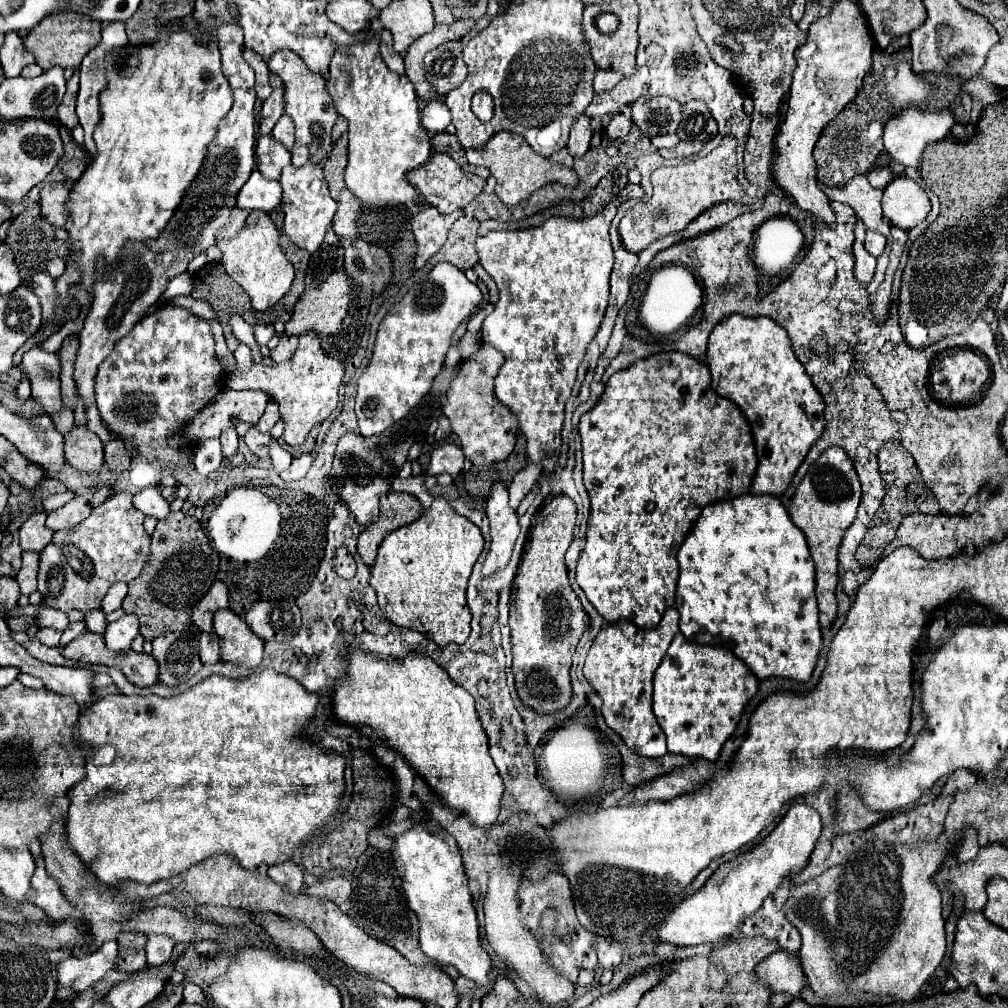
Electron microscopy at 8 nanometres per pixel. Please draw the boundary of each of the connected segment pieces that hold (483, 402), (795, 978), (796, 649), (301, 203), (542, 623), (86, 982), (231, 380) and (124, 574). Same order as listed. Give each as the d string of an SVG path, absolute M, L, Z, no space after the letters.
M481 344L479 350L469 360L461 362L459 372L453 376L447 390L447 402L445 402L443 414L449 418L451 428L457 434L465 456L475 466L505 460L513 452L513 446L515 446L517 418L507 406L503 406L497 400L495 390L493 390L493 380L503 360L505 358L497 348L489 344Z
M773 952L755 968L757 976L765 980L773 992L789 992L799 994L799 990L805 984L803 968L799 964L799 958L793 958L787 952Z
M743 494L703 508L701 516L677 552L679 628L687 640L723 646L739 656L759 678L783 676L807 682L821 650L819 608L815 600L815 566L803 532L791 522L785 506L775 496Z
M289 164L287 168L283 168L279 184L283 188L283 204L281 204L285 212L283 232L295 246L305 248L307 252L315 252L321 246L323 236L331 226L331 220L337 210L337 202L329 196L327 182L323 178L323 168L319 164L305 164L301 168Z
M555 496L547 502L535 518L529 550L523 554L515 576L515 608L511 608L509 616L513 652L511 670L519 698L537 714L563 710L571 702L571 658L589 624L589 616L569 586L567 566L563 560L573 540L575 520L577 510L569 496Z
M105 942L97 952L87 954L83 958L67 958L57 964L57 982L61 986L69 986L77 992L93 986L99 978L103 978L109 970L113 970L117 960L117 942Z
M305 332L299 336L299 346L295 354L281 364L253 364L245 370L237 370L227 376L227 386L231 390L263 390L277 404L281 420L285 422L283 438L289 446L299 446L307 438L315 424L321 424L337 408L337 390L343 382L345 368L343 362L331 358L323 346L317 332Z
M119 492L99 508L93 508L85 522L55 532L39 560L39 592L43 602L61 612L73 608L87 612L101 608L101 600L111 584L135 580L149 556L151 544L149 534L143 530L143 518L143 512L133 506L133 494Z

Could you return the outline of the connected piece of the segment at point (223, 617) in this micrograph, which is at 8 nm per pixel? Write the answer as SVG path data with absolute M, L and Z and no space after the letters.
M219 610L213 616L213 630L221 640L221 660L257 668L263 656L263 638L255 636L233 610Z

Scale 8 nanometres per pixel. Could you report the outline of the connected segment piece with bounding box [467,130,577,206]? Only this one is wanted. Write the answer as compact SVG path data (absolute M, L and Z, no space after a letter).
M507 130L495 134L495 138L491 138L489 144L485 144L479 150L469 148L467 150L467 160L469 160L469 164L485 166L485 168L491 170L491 174L497 180L495 194L507 206L519 204L521 200L529 198L535 190L539 190L541 186L545 186L549 182L559 182L559 184L565 184L565 186L575 186L577 184L577 174L575 174L573 168L557 164L557 162L553 162L545 156L539 156L537 152L533 152L533 148L527 144L527 140L523 136L517 136L517 134L507 132Z

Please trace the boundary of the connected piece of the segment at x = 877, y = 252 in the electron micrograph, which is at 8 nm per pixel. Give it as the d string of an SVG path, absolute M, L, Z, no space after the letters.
M867 230L865 232L865 250L871 254L871 256L881 256L883 250L887 246L887 238L875 230Z

